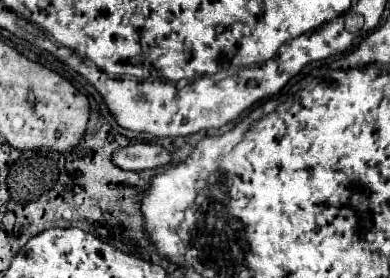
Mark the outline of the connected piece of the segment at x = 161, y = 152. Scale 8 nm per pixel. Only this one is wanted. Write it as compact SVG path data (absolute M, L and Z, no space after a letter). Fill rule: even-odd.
M128 144L112 154L112 164L132 172L158 168L168 162L170 162L170 154L162 146L154 146L154 144Z

